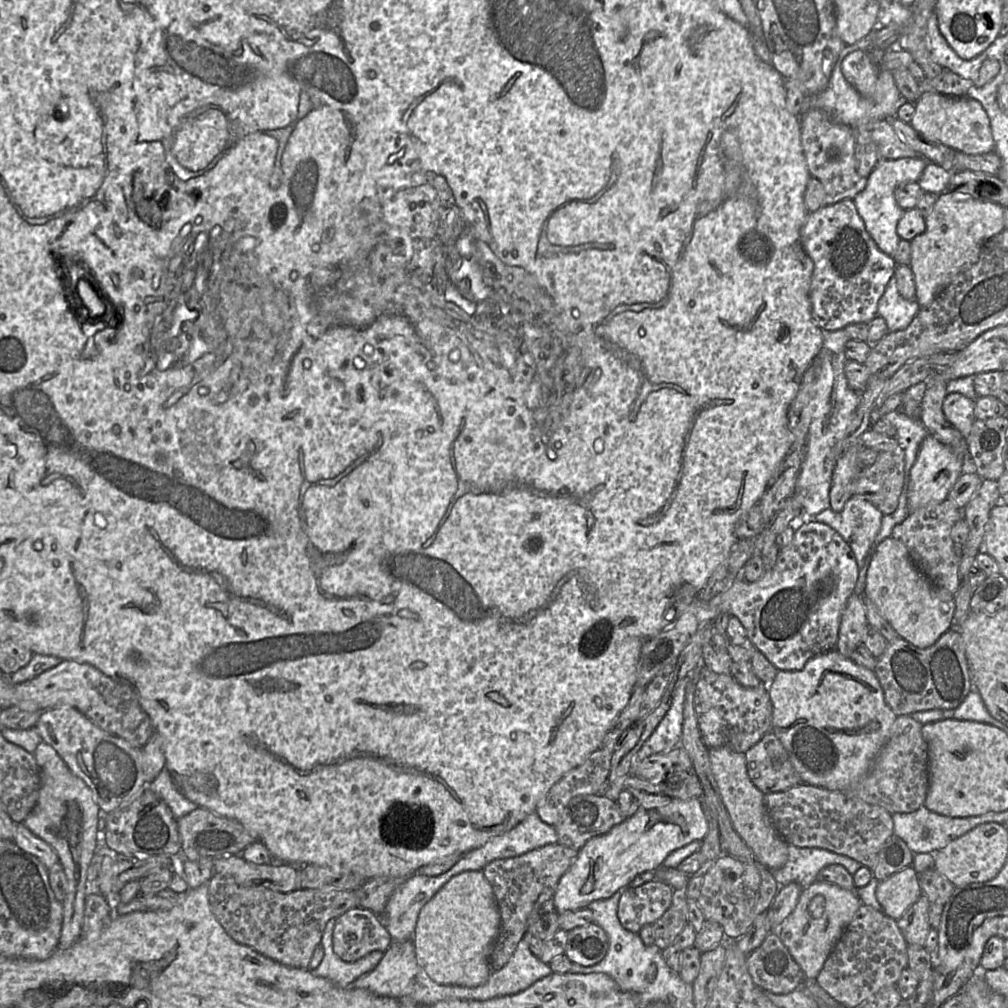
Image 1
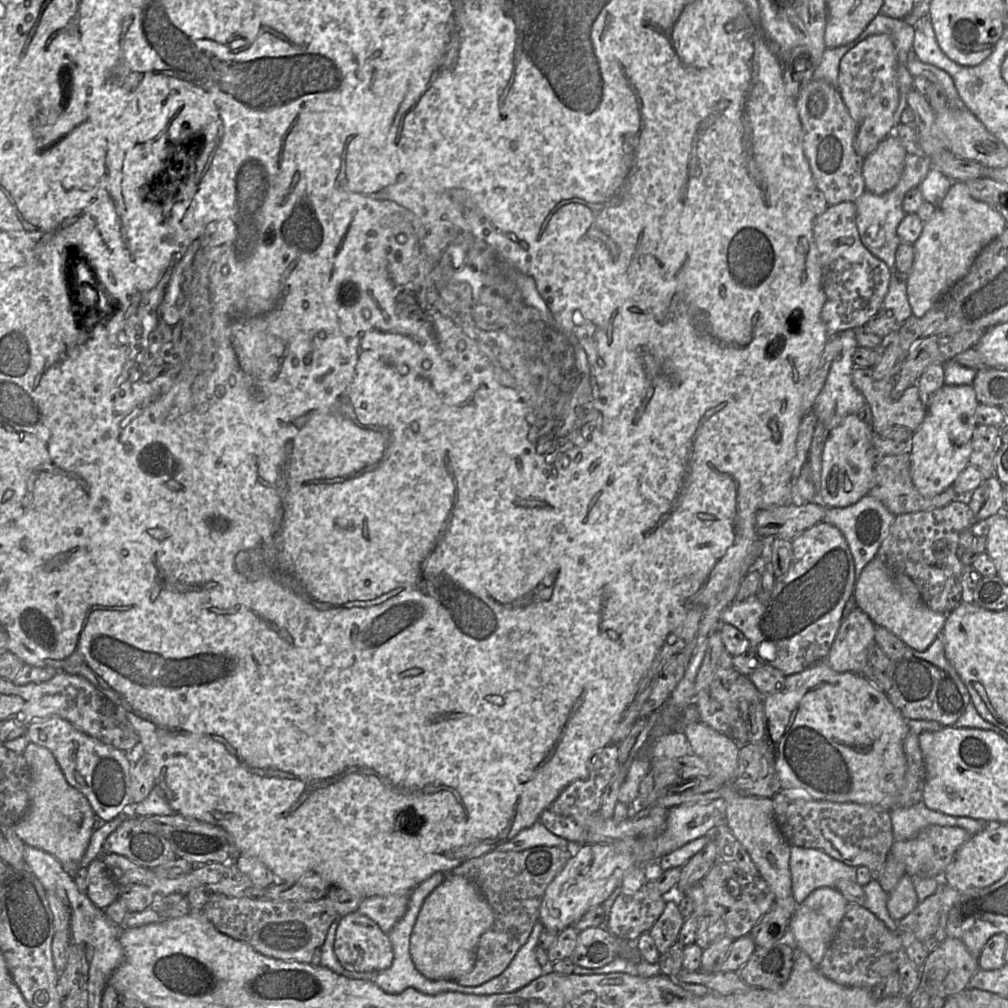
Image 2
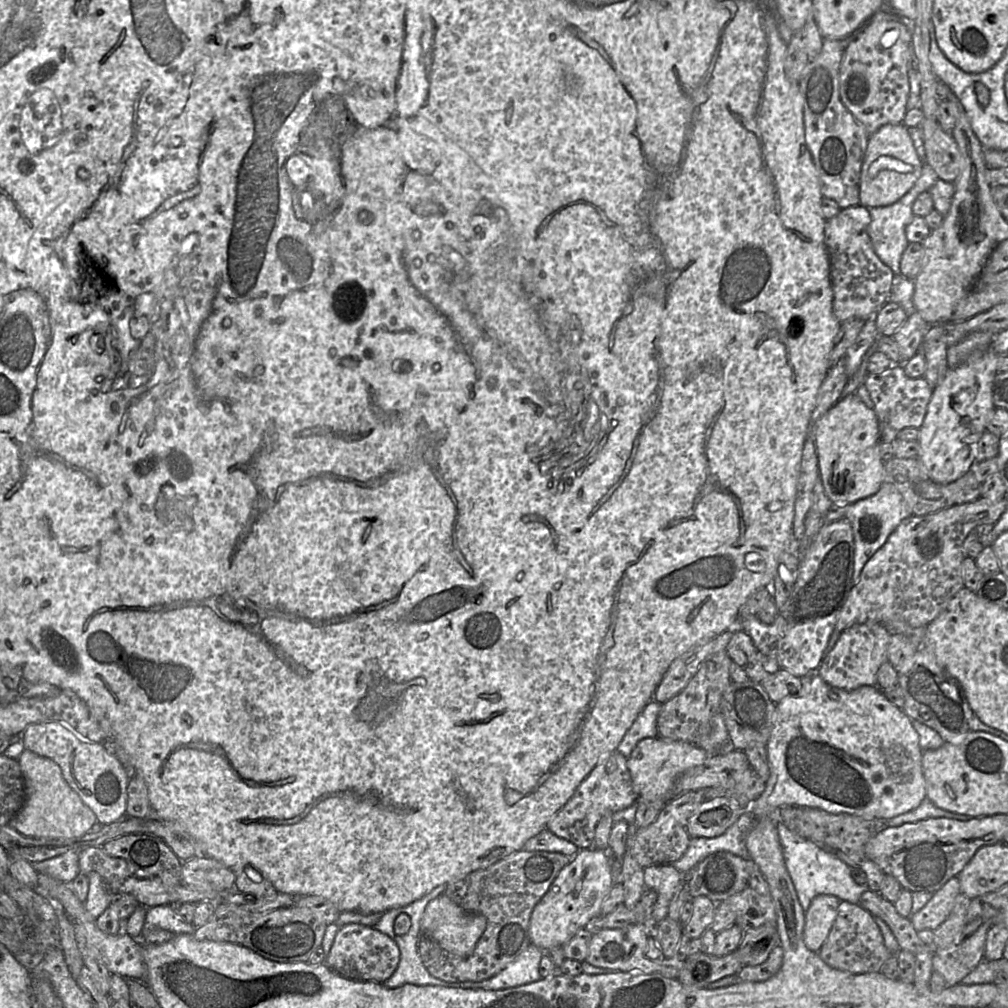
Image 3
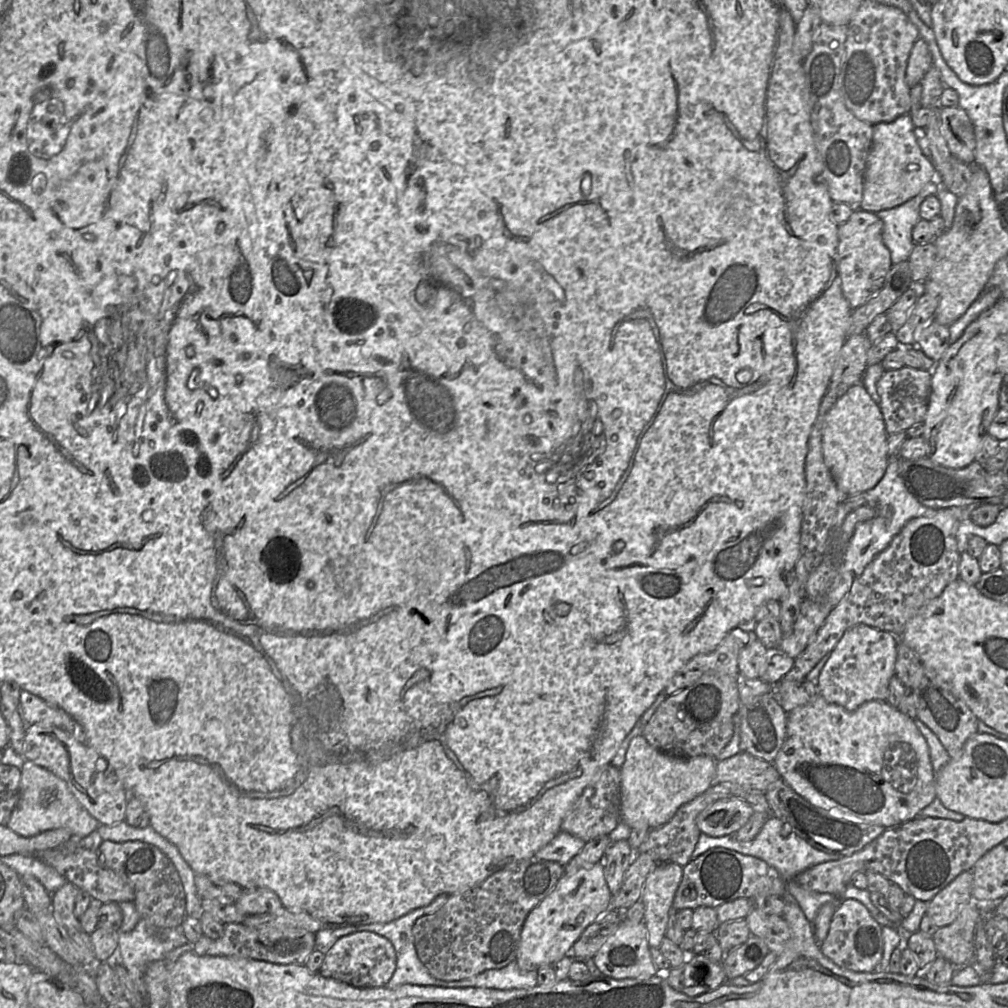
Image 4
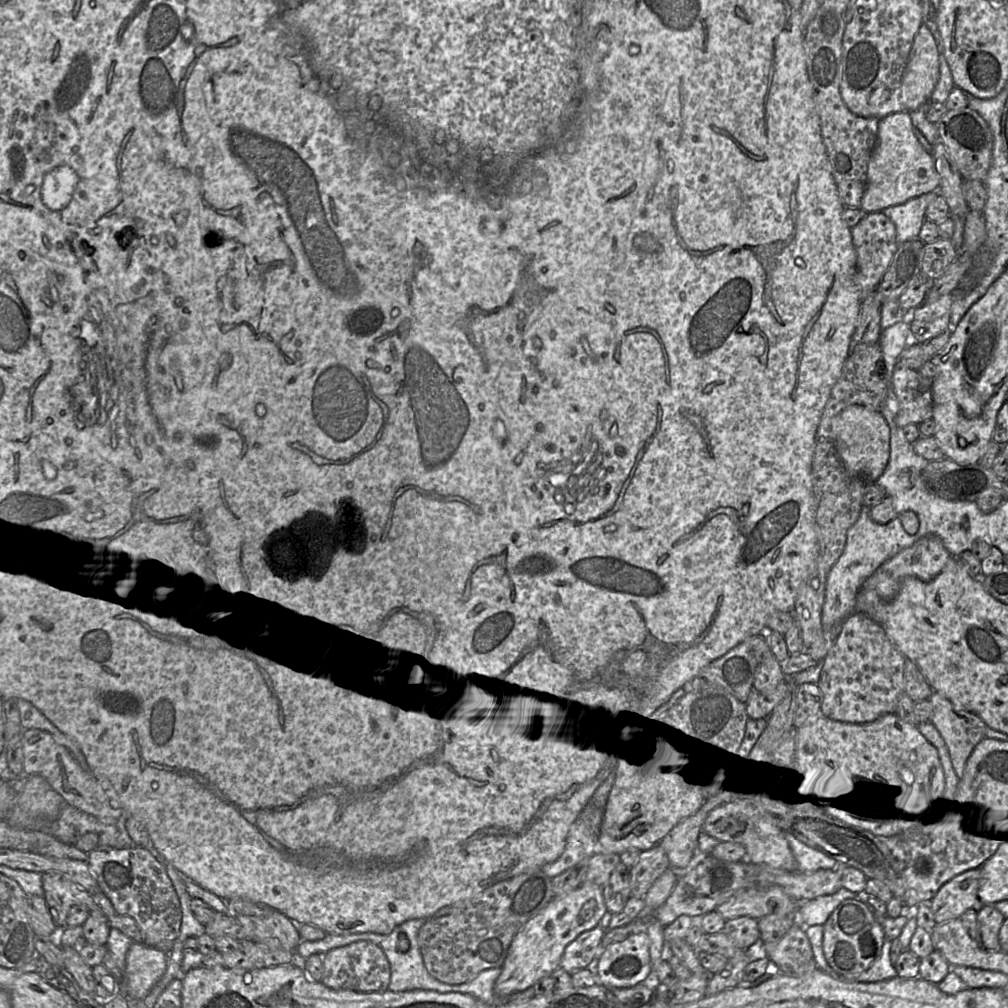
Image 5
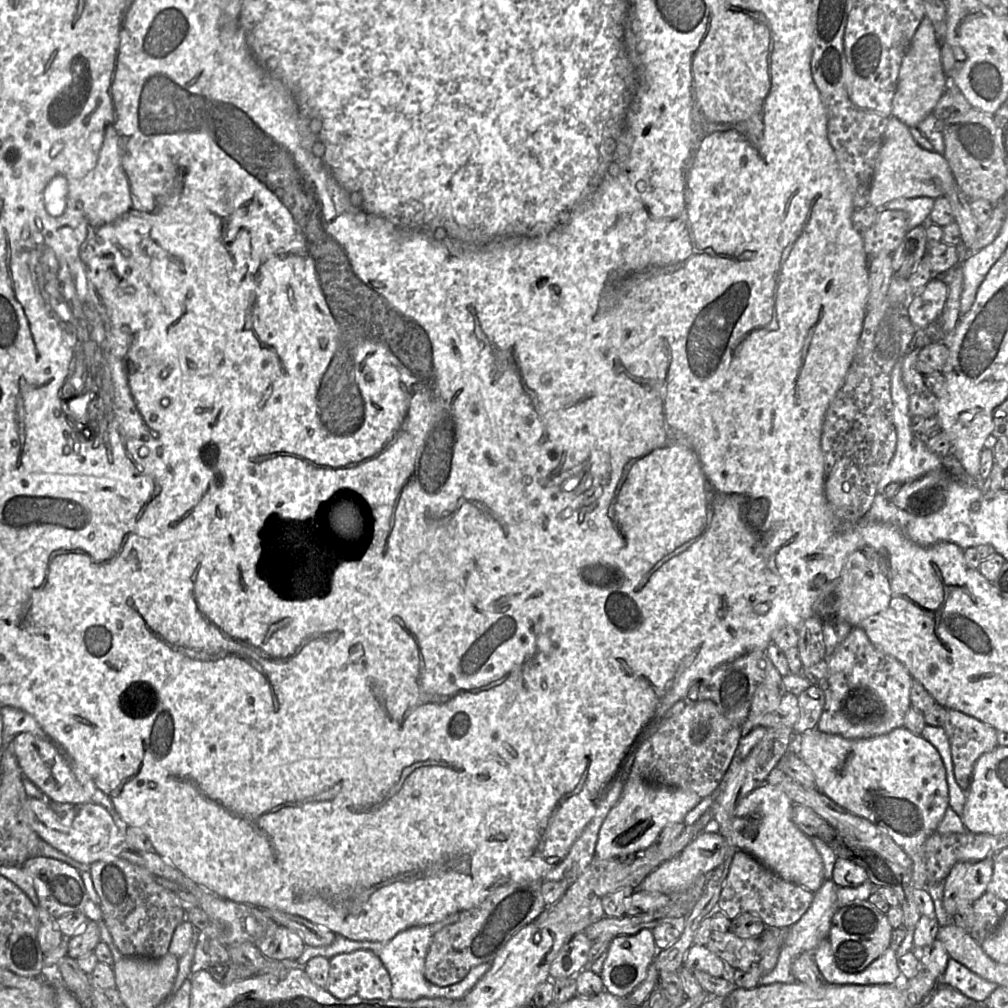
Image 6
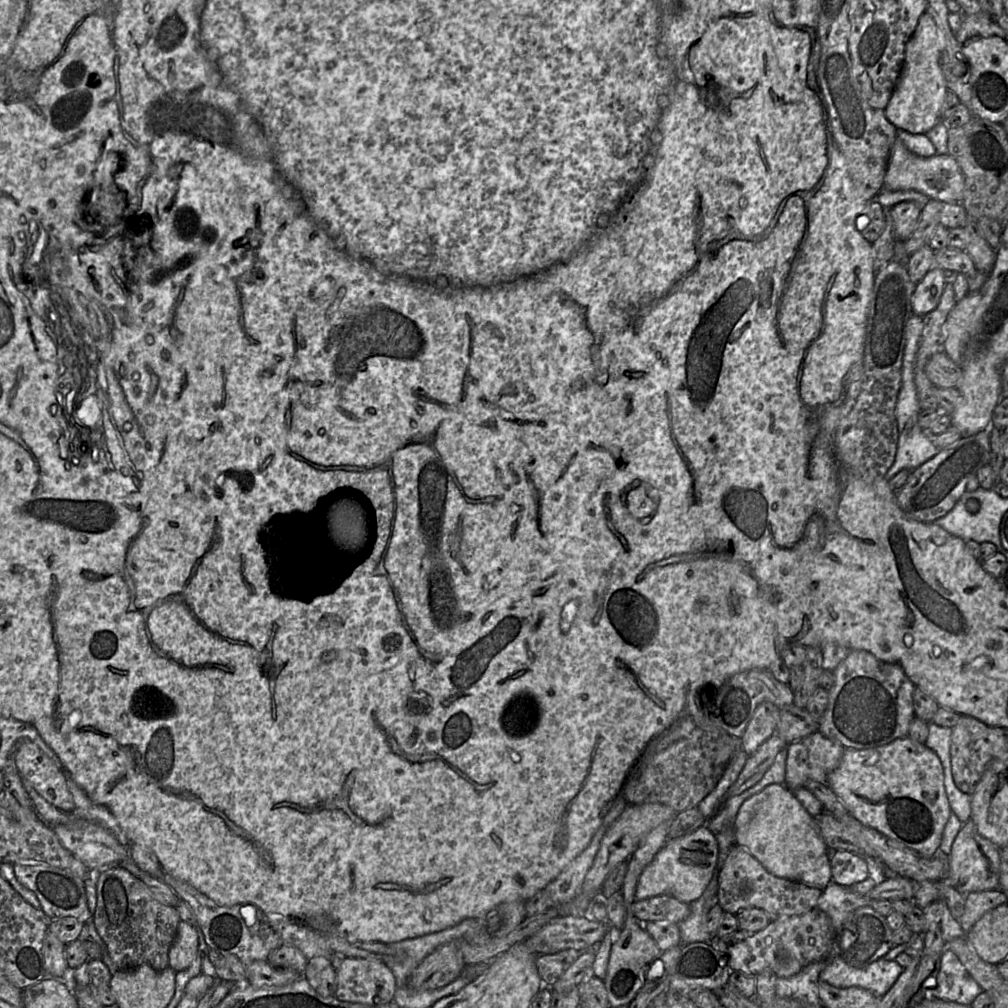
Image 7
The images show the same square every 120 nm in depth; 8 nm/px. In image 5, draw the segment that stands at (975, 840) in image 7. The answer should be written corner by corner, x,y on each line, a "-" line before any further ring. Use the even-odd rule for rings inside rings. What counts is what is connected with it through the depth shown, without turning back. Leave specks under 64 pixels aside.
980,868
967,870
942,885
931,900
931,910
937,924
960,918
967,910
980,909
978,889

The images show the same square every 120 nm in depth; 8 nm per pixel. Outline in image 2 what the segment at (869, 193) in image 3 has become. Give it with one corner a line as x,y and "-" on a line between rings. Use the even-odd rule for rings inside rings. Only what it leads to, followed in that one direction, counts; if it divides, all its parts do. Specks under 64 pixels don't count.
896,134
883,139
863,163
865,191
876,195
893,189
904,170
907,151

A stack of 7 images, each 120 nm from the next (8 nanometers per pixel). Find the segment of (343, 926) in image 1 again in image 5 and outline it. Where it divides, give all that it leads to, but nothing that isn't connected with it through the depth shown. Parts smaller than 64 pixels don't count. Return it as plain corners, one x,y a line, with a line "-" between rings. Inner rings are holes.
357,941
332,949
323,955
321,982
333,990
384,992
388,990
391,968
381,947
370,941

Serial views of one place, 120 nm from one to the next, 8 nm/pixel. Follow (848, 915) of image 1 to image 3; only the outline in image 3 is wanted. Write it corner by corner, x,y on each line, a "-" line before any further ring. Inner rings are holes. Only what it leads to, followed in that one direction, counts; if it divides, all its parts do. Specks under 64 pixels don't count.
832,895
816,896
805,912
804,943
819,953
838,915
841,900

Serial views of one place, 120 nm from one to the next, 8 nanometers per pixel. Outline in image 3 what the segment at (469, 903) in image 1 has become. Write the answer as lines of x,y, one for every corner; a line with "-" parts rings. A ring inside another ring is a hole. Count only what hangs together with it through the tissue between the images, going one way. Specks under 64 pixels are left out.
445,894
430,901
421,920
421,936
435,941
448,953
466,958
470,956
487,927
484,916
463,910

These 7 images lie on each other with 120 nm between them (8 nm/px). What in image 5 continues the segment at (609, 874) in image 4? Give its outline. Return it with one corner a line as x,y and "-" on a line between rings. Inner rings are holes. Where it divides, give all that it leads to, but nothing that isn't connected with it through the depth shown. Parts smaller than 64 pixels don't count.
620,862
612,871
608,882
603,886
603,897
610,914
622,911
631,897
631,868

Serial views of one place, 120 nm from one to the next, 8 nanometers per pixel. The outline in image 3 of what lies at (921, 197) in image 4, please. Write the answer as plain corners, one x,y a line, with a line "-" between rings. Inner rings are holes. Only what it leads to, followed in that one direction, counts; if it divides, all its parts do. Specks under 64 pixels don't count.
924,162
920,177
904,196
893,204
868,208
871,221
868,225
867,231
871,239
873,249
880,260
886,264
895,275
900,274
901,256
909,244
905,229
914,216
912,212
912,205
916,198
922,192
929,191
938,179
939,177
937,173
931,168
930,165

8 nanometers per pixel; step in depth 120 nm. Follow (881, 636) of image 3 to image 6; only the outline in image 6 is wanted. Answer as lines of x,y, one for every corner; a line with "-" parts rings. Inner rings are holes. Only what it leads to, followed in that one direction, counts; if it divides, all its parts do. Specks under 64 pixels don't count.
853,626
833,654
824,660
828,665
827,678
821,686
825,694
825,705
816,729
846,739
868,739
903,727
905,715
911,707
910,689
913,678
900,661
877,648
862,628

